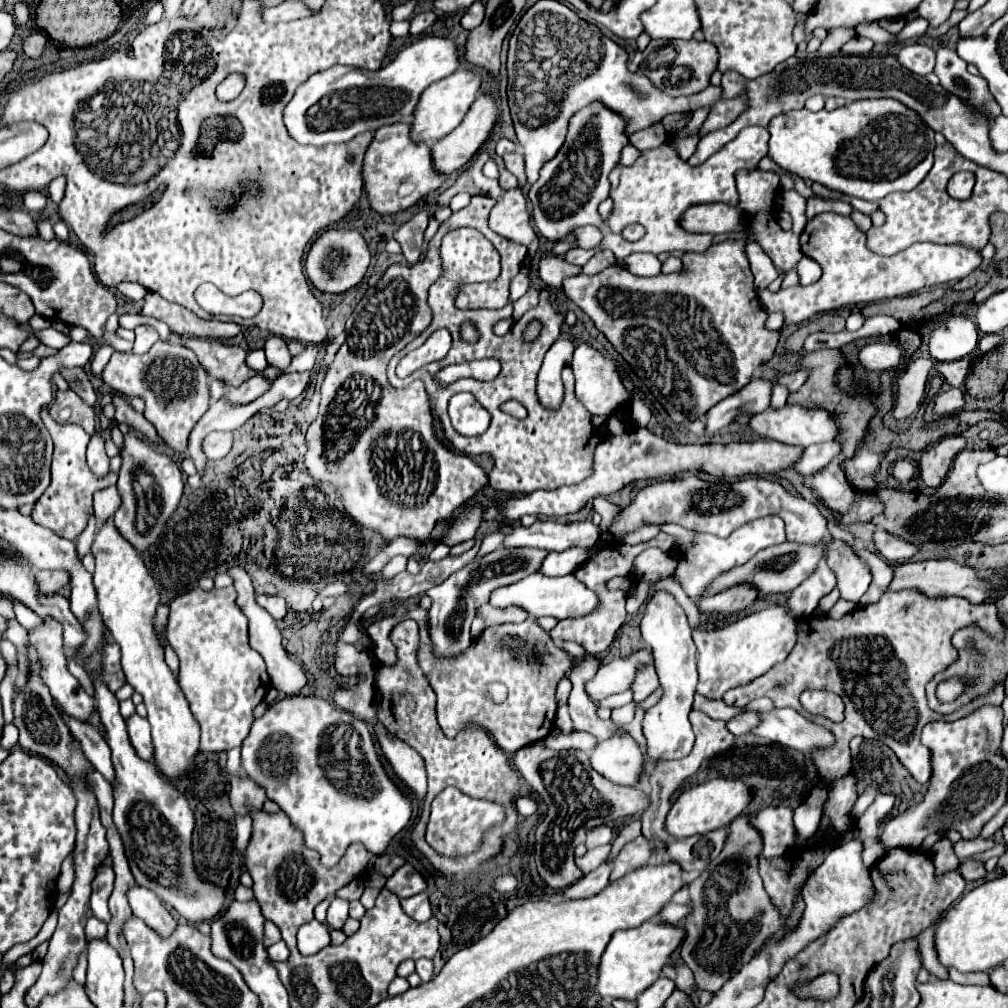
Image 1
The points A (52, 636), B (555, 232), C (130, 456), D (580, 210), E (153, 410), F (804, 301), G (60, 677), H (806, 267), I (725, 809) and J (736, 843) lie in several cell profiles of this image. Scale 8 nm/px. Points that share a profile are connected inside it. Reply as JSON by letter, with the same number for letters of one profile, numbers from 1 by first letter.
{"A":1,"B":2,"C":3,"D":2,"E":4,"F":5,"G":1,"H":6,"I":7,"J":8}

